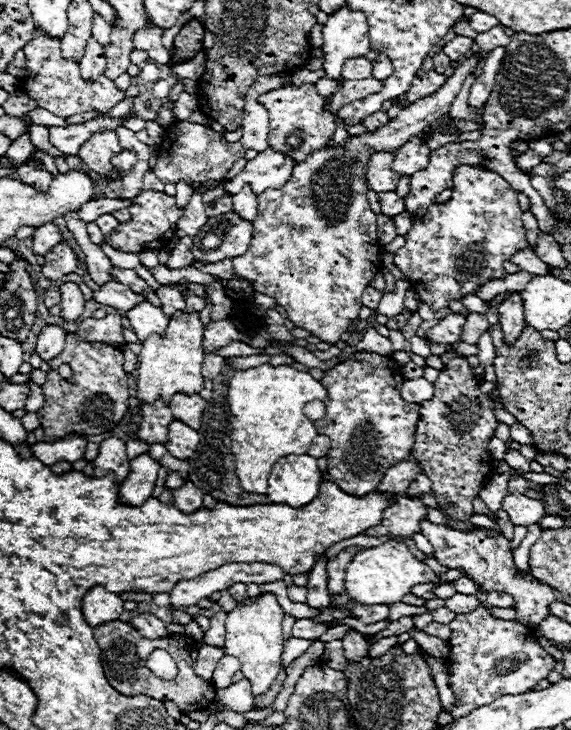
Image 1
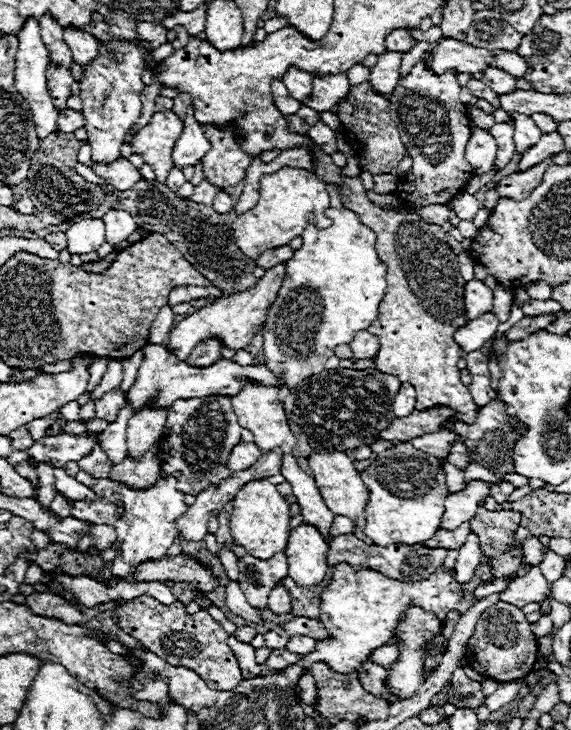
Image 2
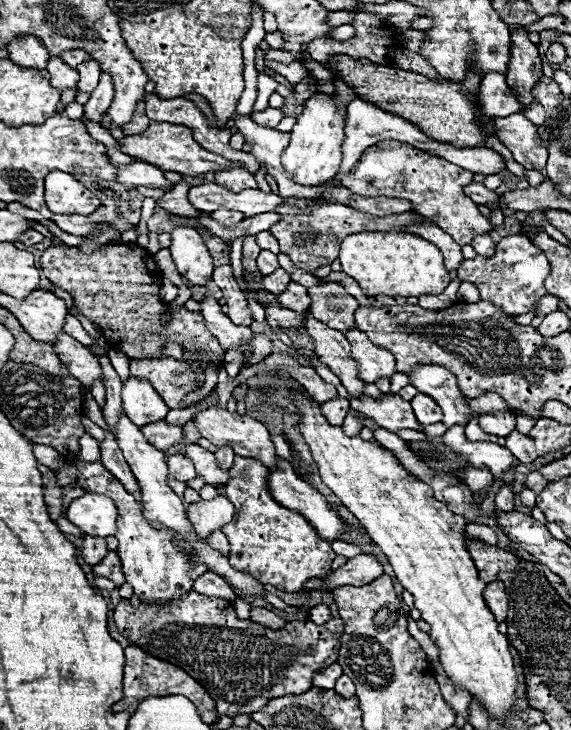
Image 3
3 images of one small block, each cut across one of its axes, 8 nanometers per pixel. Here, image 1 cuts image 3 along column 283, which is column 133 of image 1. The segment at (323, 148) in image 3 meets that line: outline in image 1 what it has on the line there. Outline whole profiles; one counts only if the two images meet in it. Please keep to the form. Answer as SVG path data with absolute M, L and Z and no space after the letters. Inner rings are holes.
M124 150L122 154L118 154L118 156L112 160L112 164L120 168L120 176L122 176L126 170L132 168L132 162L134 162L134 160L136 160L136 156L134 156L130 150Z

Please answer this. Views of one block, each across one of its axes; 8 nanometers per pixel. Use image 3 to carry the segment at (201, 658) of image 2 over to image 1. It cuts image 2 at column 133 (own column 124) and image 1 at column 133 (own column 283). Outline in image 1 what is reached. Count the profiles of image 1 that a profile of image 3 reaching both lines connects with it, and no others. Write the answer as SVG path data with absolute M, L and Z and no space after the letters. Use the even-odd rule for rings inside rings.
M106 622L94 628L94 638L102 650L102 666L104 666L104 674L106 680L110 682L110 686L124 694L124 696L148 696L154 700L172 700L180 712L198 712L198 710L208 710L216 700L216 686L212 682L202 680L200 676L196 676L194 666L196 666L196 658L198 658L198 640L194 640L192 636L186 634L170 634L158 640L148 640L144 636L138 634L136 628L132 628L128 622ZM152 650L166 650L174 662L178 664L178 676L174 680L164 680L158 678L152 670L146 668L146 658L150 656Z

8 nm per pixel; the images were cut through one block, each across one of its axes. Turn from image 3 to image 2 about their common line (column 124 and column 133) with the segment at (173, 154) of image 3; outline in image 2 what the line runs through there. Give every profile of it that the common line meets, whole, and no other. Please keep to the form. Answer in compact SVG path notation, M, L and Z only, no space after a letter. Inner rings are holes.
M156 112L148 126L140 130L132 140L132 152L140 154L146 164L156 172L156 180L164 182L172 168L172 148L182 134L182 120L174 112Z

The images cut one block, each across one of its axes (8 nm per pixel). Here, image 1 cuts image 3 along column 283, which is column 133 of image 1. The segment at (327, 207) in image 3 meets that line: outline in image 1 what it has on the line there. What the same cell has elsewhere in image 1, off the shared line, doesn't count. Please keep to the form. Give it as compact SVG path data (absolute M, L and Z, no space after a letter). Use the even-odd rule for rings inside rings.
M144 190L142 194L136 196L134 204L130 206L132 210L132 222L120 224L108 238L106 242L118 250L124 252L134 252L140 254L140 250L162 250L172 244L176 224L184 216L184 208L176 206L176 198L168 196L166 192L154 192L154 190Z

